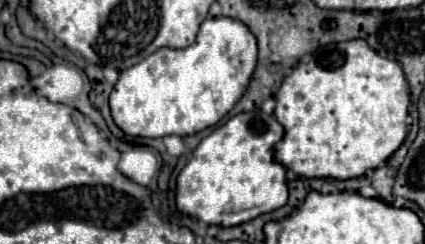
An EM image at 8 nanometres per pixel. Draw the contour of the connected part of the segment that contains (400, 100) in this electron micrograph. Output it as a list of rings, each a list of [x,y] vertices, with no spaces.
[[[351,39],[351,41],[341,41],[341,43],[335,43],[335,45],[329,45],[329,47],[321,49],[319,53],[301,59],[293,67],[291,75],[287,75],[283,79],[283,83],[281,83],[281,87],[275,91],[275,113],[273,115],[285,129],[285,137],[279,141],[277,151],[275,151],[275,161],[281,163],[285,169],[291,169],[299,177],[305,177],[305,179],[313,179],[313,177],[319,177],[319,179],[353,179],[353,177],[361,177],[361,175],[365,175],[367,169],[375,169],[375,167],[385,165],[385,161],[403,143],[403,139],[407,135],[407,107],[409,107],[409,85],[407,85],[403,69],[401,69],[401,65],[397,61],[379,57],[363,39]]]

